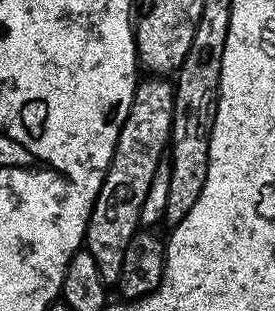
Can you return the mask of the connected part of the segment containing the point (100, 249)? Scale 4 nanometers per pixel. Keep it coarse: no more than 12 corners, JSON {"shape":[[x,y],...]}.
{"shape":[[148,75],[120,128],[84,245],[122,275],[172,139],[176,90]]}

